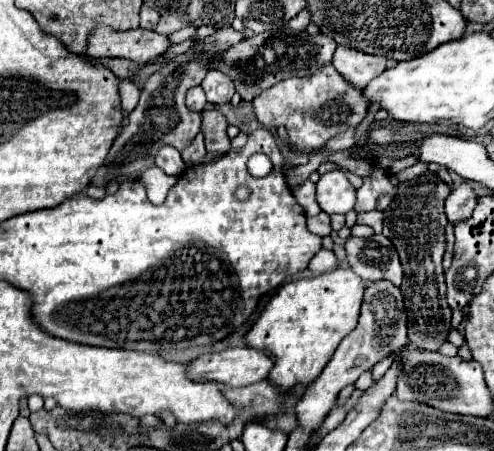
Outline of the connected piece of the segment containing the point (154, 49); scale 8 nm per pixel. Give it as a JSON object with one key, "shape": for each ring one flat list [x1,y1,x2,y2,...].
{"shape":[[98,25,88,35,88,49,86,55,100,59,100,57,122,57,140,63,154,61,170,47,166,35,158,35,146,29,132,29,132,31,114,31,108,25]]}

